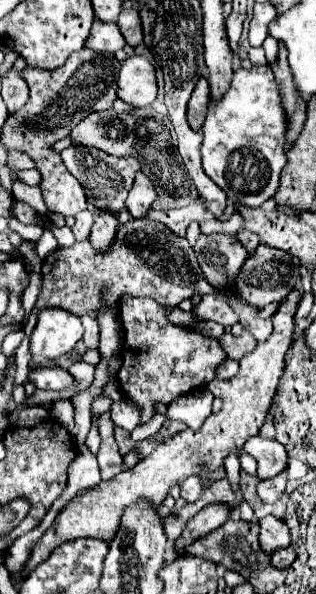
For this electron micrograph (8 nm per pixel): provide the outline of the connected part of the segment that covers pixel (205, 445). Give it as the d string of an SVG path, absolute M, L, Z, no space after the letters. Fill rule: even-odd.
M293 288L285 296L277 312L271 316L271 322L273 322L271 336L265 342L257 342L255 350L245 354L239 360L239 374L231 380L225 380L225 382L215 380L207 386L215 396L223 398L221 412L209 416L199 430L187 428L175 434L173 438L163 442L153 454L139 460L133 468L123 470L117 478L109 482L101 482L93 488L81 490L69 504L63 506L63 510L57 514L53 524L47 528L47 532L35 542L31 556L23 568L23 578L27 578L35 570L35 566L47 560L49 554L63 542L77 540L77 538L97 538L97 540L109 542L113 538L113 532L117 532L117 524L121 524L121 512L125 504L133 504L133 500L145 498L159 508L173 484L181 484L181 480L185 480L191 474L201 474L203 464L207 464L207 470L219 468L227 454L231 454L237 446L243 446L249 436L257 434L269 412L277 382L283 372L285 354L291 346L293 316L297 312L297 304L299 304L299 290Z

